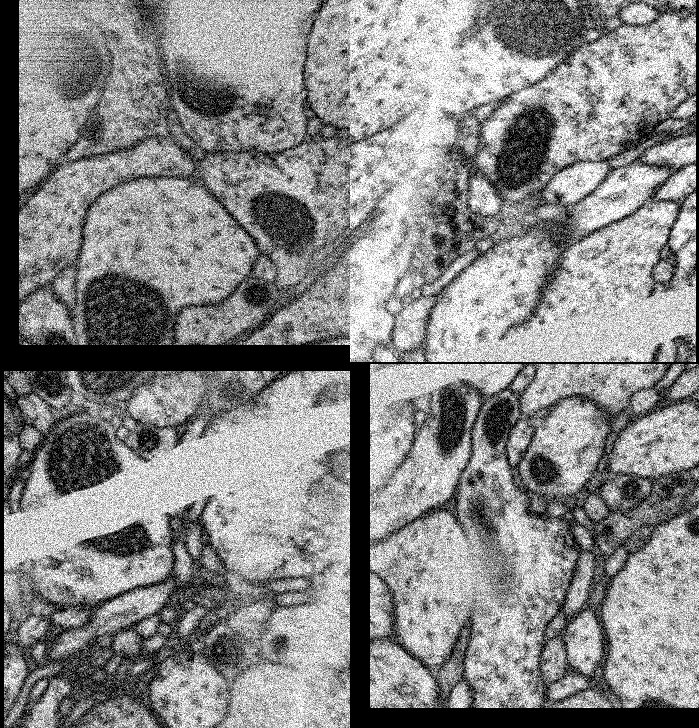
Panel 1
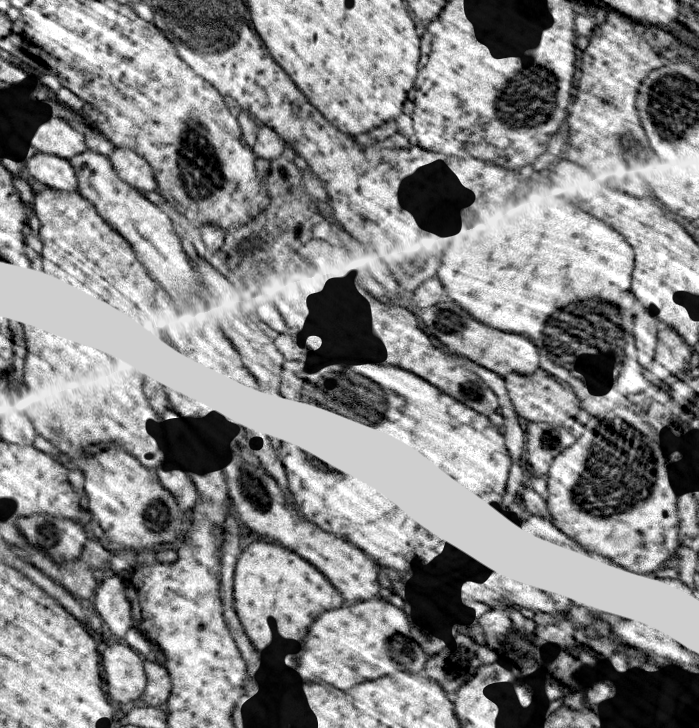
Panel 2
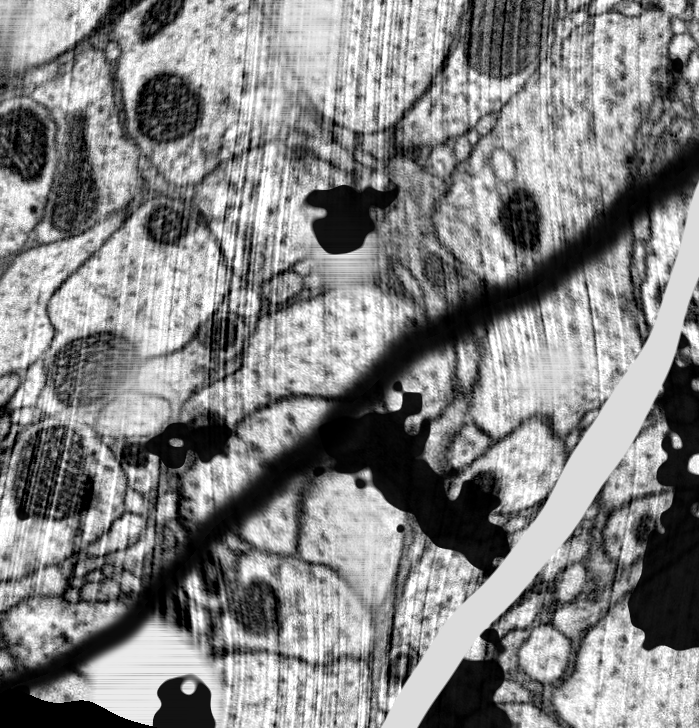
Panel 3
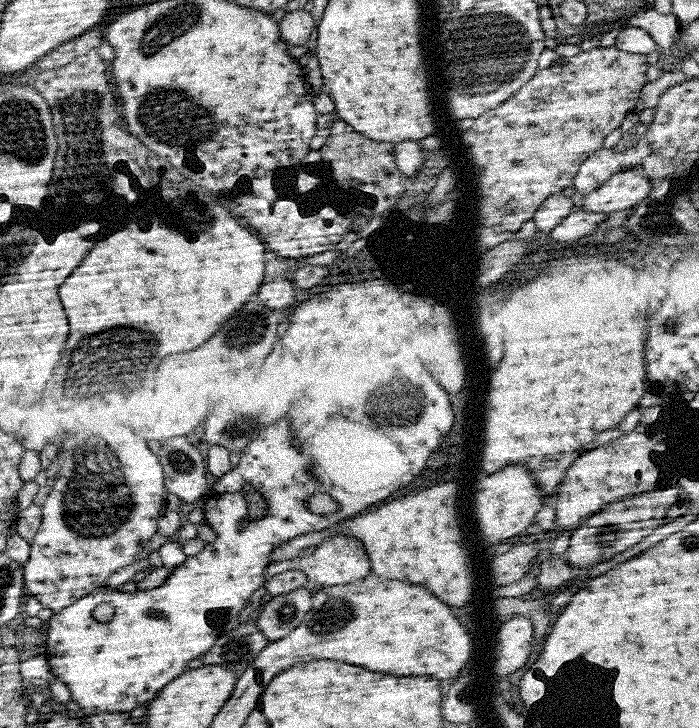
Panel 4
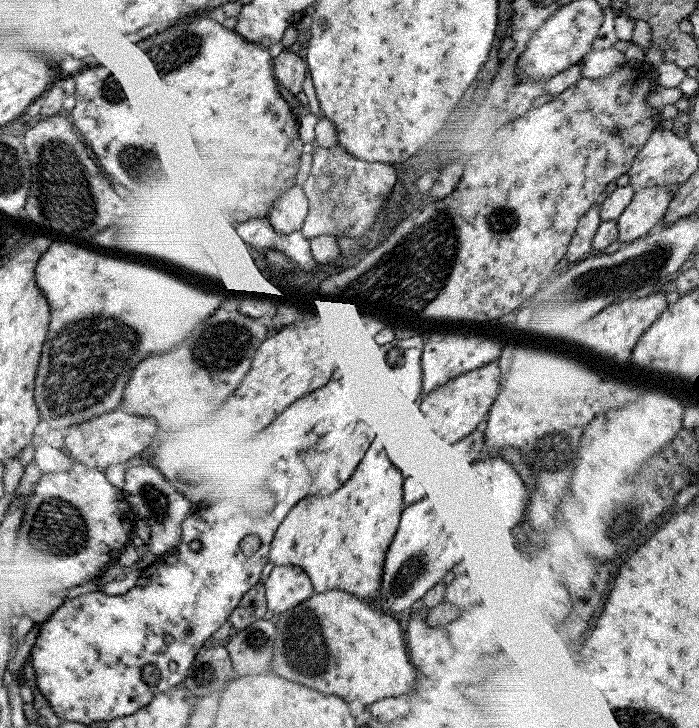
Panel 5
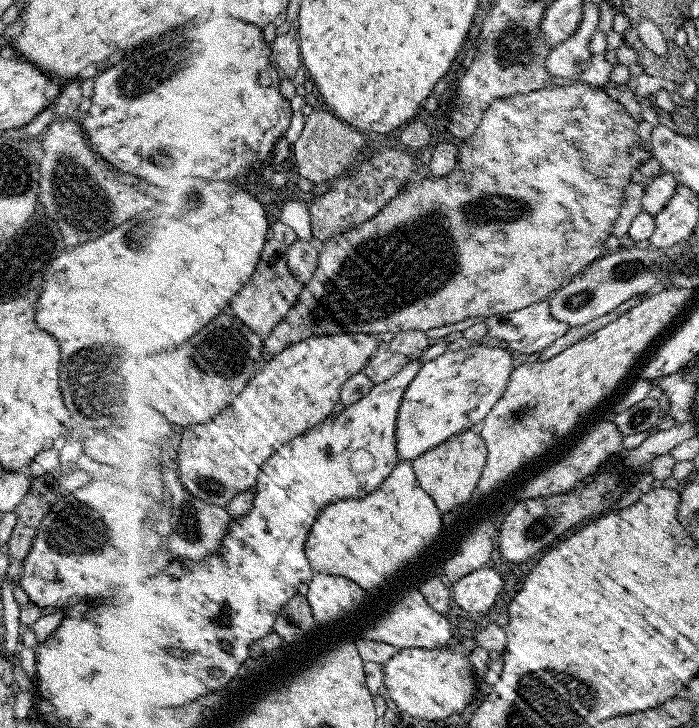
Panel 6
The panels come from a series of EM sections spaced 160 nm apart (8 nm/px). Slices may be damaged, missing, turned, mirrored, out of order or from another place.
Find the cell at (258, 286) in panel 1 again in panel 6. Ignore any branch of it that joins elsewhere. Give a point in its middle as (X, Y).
(186, 387)

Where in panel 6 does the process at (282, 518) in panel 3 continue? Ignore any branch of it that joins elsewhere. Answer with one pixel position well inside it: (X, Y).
(332, 599)

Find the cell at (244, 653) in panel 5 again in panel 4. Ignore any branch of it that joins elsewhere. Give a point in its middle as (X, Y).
(285, 611)

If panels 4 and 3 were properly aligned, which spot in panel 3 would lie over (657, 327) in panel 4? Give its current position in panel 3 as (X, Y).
(636, 305)

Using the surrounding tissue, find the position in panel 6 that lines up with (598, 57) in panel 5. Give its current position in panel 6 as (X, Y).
(581, 55)

